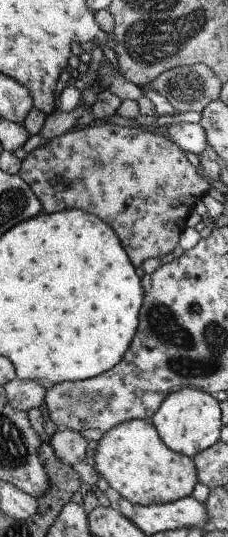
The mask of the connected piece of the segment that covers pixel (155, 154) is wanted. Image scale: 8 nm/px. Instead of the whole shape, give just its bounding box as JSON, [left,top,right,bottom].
[17,121,211,269]

